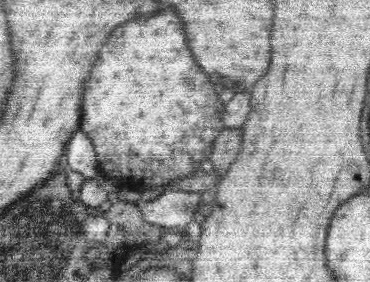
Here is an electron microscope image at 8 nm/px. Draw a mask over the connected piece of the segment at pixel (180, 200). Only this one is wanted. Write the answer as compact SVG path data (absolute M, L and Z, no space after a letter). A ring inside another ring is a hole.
M165 191L158 198L137 205L146 222L163 225L168 229L188 227L195 212L202 209L201 193L187 191Z

